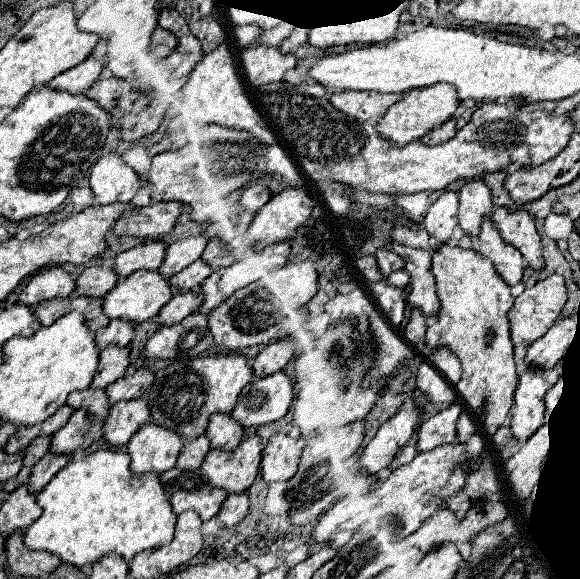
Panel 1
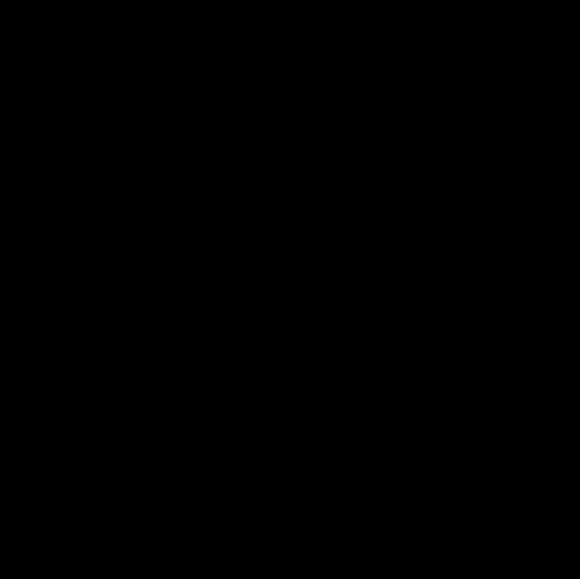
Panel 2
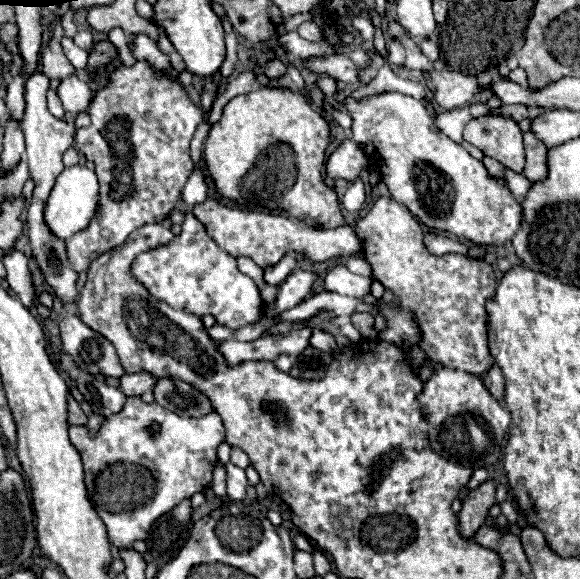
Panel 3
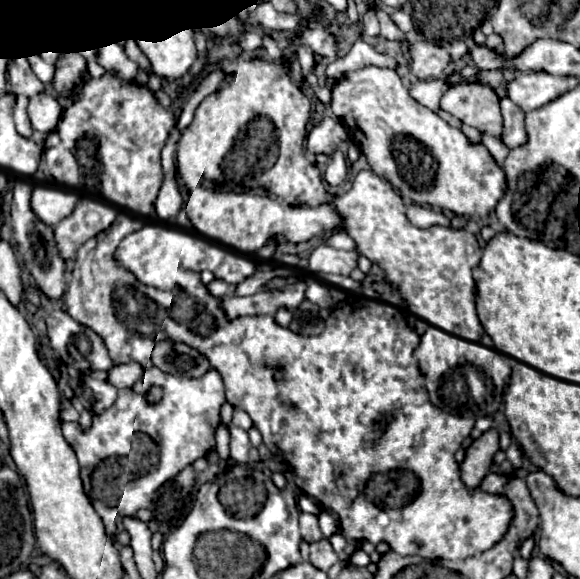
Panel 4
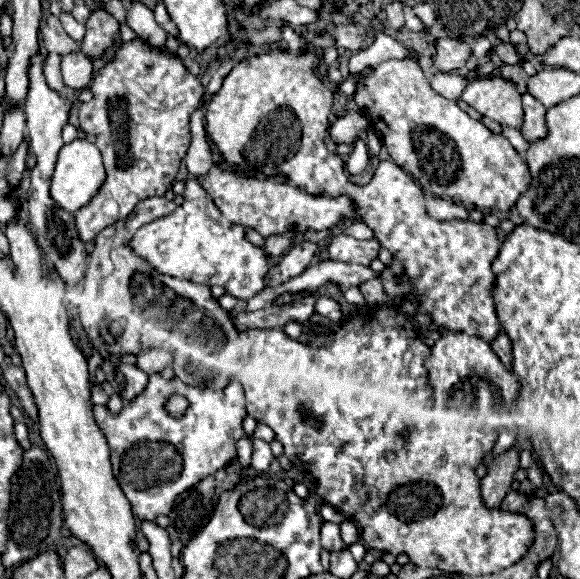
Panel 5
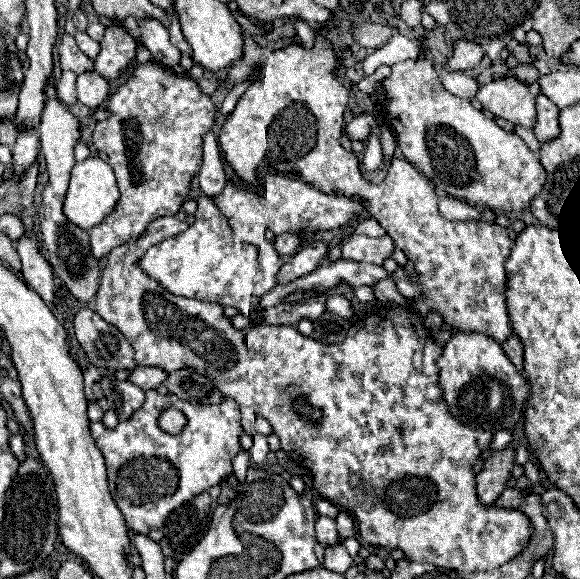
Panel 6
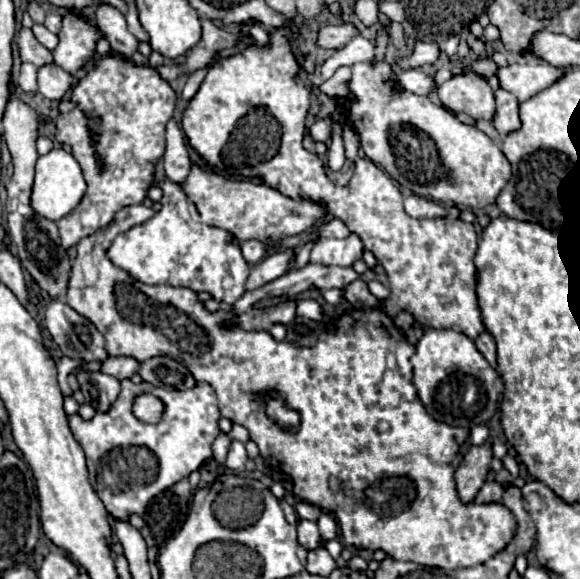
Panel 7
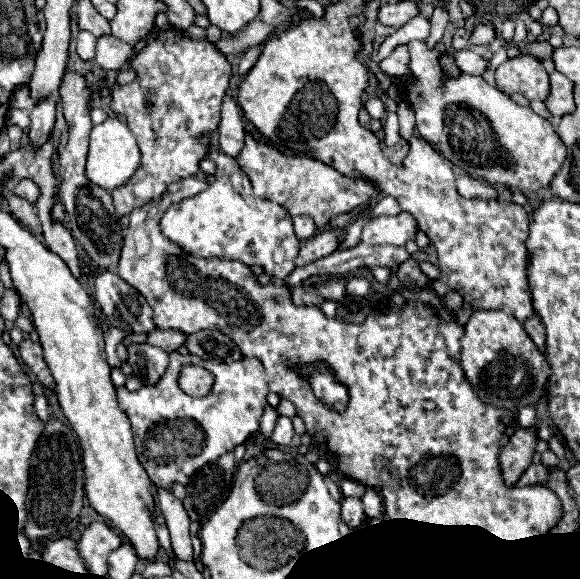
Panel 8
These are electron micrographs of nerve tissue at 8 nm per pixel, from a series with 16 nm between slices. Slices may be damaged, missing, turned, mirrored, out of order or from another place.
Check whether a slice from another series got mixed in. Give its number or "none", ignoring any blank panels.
1

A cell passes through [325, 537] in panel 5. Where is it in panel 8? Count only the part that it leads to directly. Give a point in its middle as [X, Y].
[352, 508]

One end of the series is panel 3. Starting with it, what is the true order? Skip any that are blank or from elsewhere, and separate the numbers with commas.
3, 4, 5, 6, 7, 8

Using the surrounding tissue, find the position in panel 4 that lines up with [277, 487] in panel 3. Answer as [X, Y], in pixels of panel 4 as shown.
[279, 448]

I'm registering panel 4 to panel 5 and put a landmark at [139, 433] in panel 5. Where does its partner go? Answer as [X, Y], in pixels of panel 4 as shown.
[109, 449]

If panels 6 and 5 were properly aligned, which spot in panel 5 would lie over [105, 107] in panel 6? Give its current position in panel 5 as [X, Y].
[91, 88]

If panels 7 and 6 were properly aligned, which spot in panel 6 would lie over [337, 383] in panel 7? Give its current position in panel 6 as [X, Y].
[362, 381]

